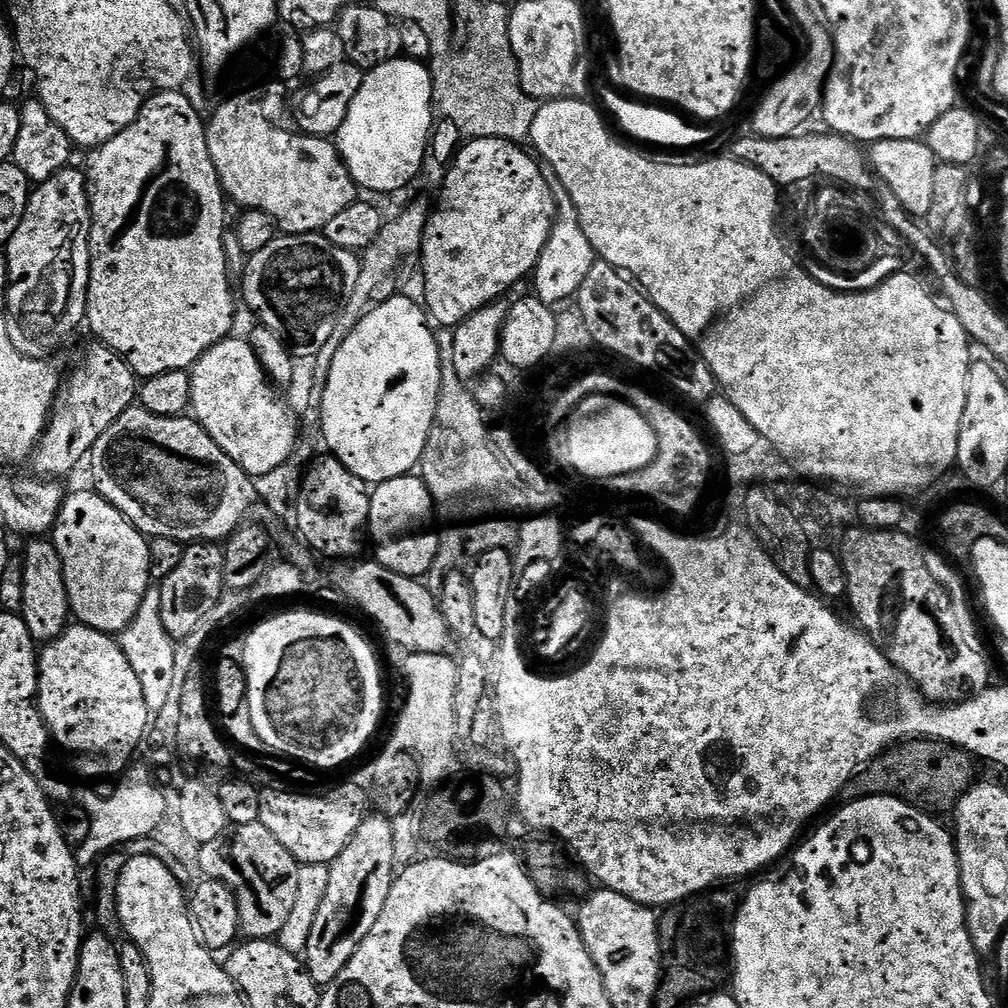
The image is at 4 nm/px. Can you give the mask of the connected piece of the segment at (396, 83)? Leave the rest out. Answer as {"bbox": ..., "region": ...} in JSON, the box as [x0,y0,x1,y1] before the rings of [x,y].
{"bbox":[334,58,433,192],"region":[[[397,58],[365,75],[334,143],[361,189],[396,192],[420,172],[433,135],[432,78],[419,60]]]}

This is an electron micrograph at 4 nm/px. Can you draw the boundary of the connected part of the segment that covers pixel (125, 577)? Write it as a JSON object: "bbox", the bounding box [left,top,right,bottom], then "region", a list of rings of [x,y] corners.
{"bbox":[50,490,153,634],"region":[[[95,490],[76,492],[65,499],[50,539],[62,558],[62,570],[66,578],[66,594],[71,615],[79,623],[99,632],[121,634],[138,614],[143,596],[153,583],[150,574],[150,540],[139,532],[129,520],[110,502],[106,502]]]}

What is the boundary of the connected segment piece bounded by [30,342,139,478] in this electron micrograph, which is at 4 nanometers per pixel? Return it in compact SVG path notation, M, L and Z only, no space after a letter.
M92 342L84 352L80 365L73 372L72 377L63 381L60 393L56 395L56 403L52 406L52 414L48 427L44 429L44 437L36 446L36 451L30 457L31 470L40 478L64 478L68 476L80 463L85 463L98 438L119 418L126 409L133 407L139 391L138 377L125 360L110 350L105 344Z

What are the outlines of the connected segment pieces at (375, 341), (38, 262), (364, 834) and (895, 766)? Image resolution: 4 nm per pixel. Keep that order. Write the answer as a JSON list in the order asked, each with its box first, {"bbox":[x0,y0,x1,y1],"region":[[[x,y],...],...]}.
[{"bbox":[321,294,443,486],"region":[[[398,294],[394,298],[382,302],[382,306],[378,306],[378,310],[370,310],[370,314],[366,314],[366,318],[362,318],[362,322],[358,322],[358,326],[354,326],[354,330],[346,338],[346,342],[342,342],[342,346],[338,346],[338,354],[334,354],[332,363],[326,369],[328,381],[322,384],[321,426],[323,428],[323,443],[326,448],[328,446],[327,451],[340,460],[342,466],[346,466],[346,470],[350,470],[355,476],[362,478],[369,486],[381,484],[390,478],[407,476],[420,464],[423,451],[426,450],[427,439],[430,437],[431,427],[434,425],[435,411],[438,408],[443,366],[440,365],[440,350],[436,341],[437,333],[426,315],[425,309],[417,301],[416,305],[410,297],[404,295]]]},{"bbox":[6,166,92,314],"region":[[[75,166],[62,169],[54,174],[46,182],[35,185],[31,189],[26,214],[14,230],[14,238],[10,238],[6,249],[8,258],[8,278],[18,280],[14,290],[8,290],[6,300],[16,300],[20,294],[26,294],[38,280],[44,266],[56,266],[60,272],[76,272],[76,284],[74,284],[74,296],[72,296],[72,314],[88,314],[88,283],[90,282],[90,262],[92,251],[88,245],[88,235],[92,232],[92,206],[88,202],[88,182],[83,171]]]},{"bbox":[306,815,398,986],"region":[[[365,815],[346,850],[338,854],[328,870],[330,882],[326,886],[322,906],[318,906],[318,918],[314,918],[314,926],[310,929],[306,953],[308,972],[319,986],[334,982],[338,974],[342,974],[346,962],[354,958],[366,934],[370,934],[374,922],[378,922],[378,914],[382,914],[386,898],[390,898],[390,886],[398,868],[394,830],[387,815],[372,815]]]},{"bbox":[854,740,977,814],"region":[[[906,740],[889,748],[883,756],[879,757],[878,762],[867,765],[855,777],[854,788],[856,784],[857,793],[865,796],[877,794],[897,796],[912,807],[929,814],[951,813],[955,809],[956,803],[966,795],[977,779],[975,766],[977,767],[973,757],[963,748],[955,748],[953,744],[945,744],[942,740]]]}]

